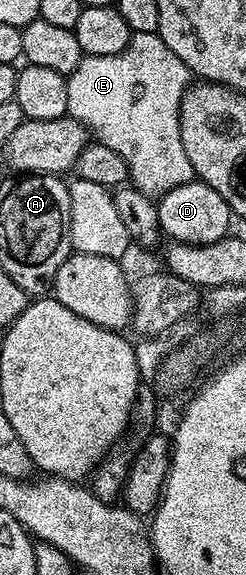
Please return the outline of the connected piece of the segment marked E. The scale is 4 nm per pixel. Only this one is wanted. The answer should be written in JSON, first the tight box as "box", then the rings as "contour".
{"box":[66,32,195,197],"contour":[[[133,32],[128,45],[120,53],[108,57],[88,55],[66,80],[68,85],[68,115],[78,119],[86,130],[96,136],[97,142],[116,149],[130,170],[129,182],[145,195],[161,197],[176,185],[195,182],[192,162],[184,151],[181,140],[181,101],[192,86],[192,73],[157,33]]]}

